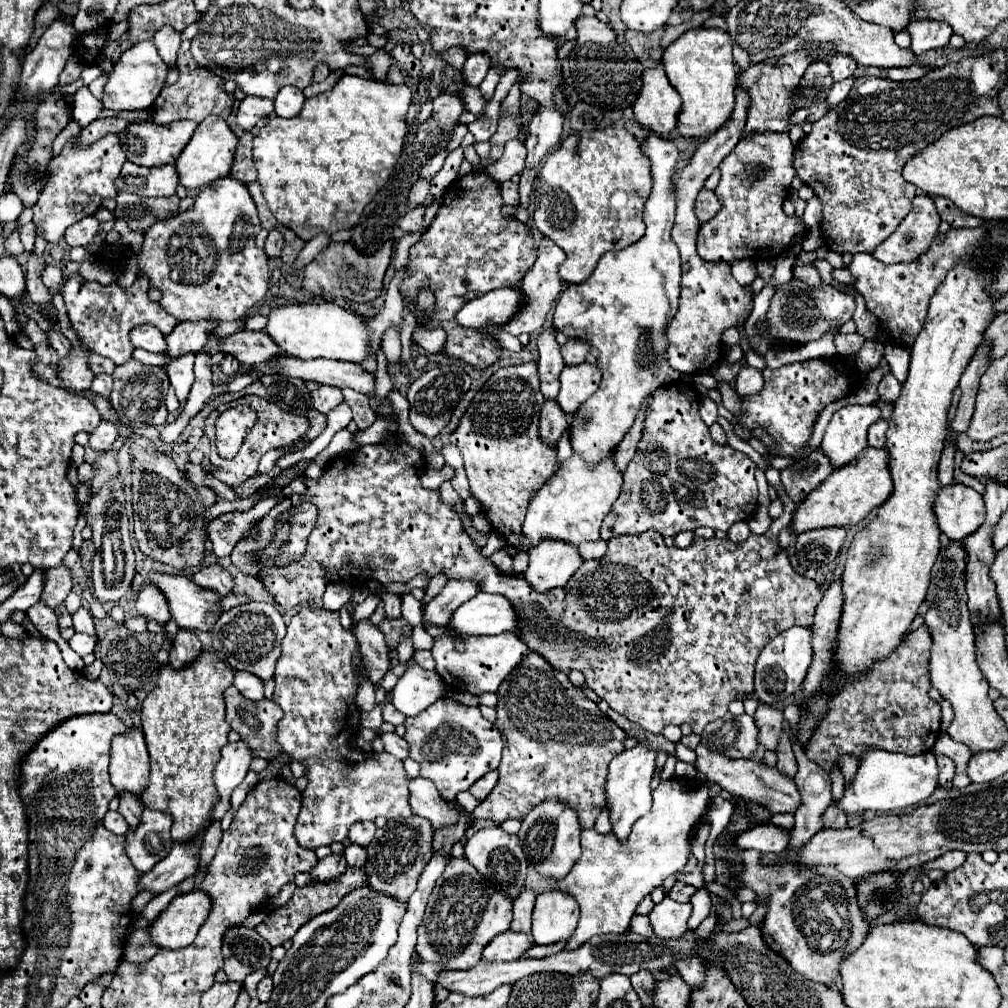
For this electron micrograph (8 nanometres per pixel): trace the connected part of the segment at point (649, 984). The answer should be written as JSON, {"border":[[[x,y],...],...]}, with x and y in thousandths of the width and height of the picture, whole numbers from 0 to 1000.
{"border":[[[635,962],[629,968],[625,968],[625,972],[627,972],[627,978],[633,984],[637,996],[643,998],[645,996],[645,982],[649,980],[649,968],[643,962]]]}

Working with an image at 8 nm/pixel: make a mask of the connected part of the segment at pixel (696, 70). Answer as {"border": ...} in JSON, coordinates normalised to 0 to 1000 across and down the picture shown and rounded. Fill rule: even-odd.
{"border":[[[688,28],[679,32],[657,52],[659,71],[677,95],[677,109],[673,115],[673,131],[677,135],[696,135],[710,131],[728,109],[730,69],[726,58],[724,36],[714,28]]]}

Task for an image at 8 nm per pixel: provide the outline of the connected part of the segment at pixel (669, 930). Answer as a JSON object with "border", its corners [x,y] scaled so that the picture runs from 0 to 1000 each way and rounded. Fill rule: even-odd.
{"border":[[[659,891],[655,897],[649,899],[645,905],[645,915],[649,927],[653,931],[677,931],[681,925],[681,915],[687,907],[687,897],[671,895],[667,891]]]}

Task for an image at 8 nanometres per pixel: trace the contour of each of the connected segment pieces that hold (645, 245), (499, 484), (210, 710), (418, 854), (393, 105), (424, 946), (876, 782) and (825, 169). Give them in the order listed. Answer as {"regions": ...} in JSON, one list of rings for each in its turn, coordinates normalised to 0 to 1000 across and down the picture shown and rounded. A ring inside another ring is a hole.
{"regions":[[[[645,135],[635,141],[639,153],[647,163],[647,179],[649,179],[649,187],[639,208],[639,218],[643,224],[639,236],[623,246],[601,250],[581,280],[567,282],[562,286],[562,290],[558,290],[550,310],[550,323],[554,327],[558,327],[563,335],[577,335],[579,339],[585,339],[585,343],[595,347],[593,353],[593,363],[597,365],[595,385],[563,415],[567,446],[569,450],[577,452],[581,460],[593,460],[595,456],[603,454],[627,425],[639,397],[657,381],[669,379],[677,373],[675,369],[665,365],[661,357],[661,343],[663,343],[661,323],[673,310],[673,296],[675,296],[675,252],[665,234],[671,208],[667,173],[673,161],[673,147],[667,139],[659,139],[653,135]]],[[[532,359],[496,365],[474,387],[472,397],[468,397],[456,423],[446,433],[446,440],[458,448],[466,488],[478,500],[478,508],[484,510],[488,524],[502,538],[514,536],[528,488],[552,466],[552,446],[546,446],[534,435],[538,401]]],[[[202,643],[192,657],[179,665],[163,659],[153,685],[141,696],[141,726],[149,748],[149,778],[141,788],[141,798],[171,808],[175,835],[202,825],[208,804],[216,796],[210,766],[218,744],[226,738],[222,685],[230,675],[232,665],[210,643]]],[[[407,810],[407,812],[397,812],[397,813],[385,813],[379,821],[373,823],[371,833],[363,841],[365,855],[363,855],[361,863],[365,867],[365,877],[381,889],[389,889],[397,895],[405,895],[423,855],[427,855],[427,851],[429,851],[429,847],[427,847],[429,845],[427,843],[429,827],[431,827],[431,823],[429,823],[427,815],[423,815],[423,812]]],[[[341,73],[331,89],[304,99],[294,117],[282,119],[272,115],[262,127],[258,127],[256,135],[252,135],[252,161],[256,167],[256,183],[274,218],[302,240],[319,230],[331,232],[353,224],[359,208],[367,196],[379,188],[397,157],[399,143],[405,133],[403,111],[407,99],[409,89],[403,83],[393,85]]],[[[446,851],[427,887],[423,911],[415,923],[413,944],[419,952],[438,952],[444,962],[462,962],[474,956],[478,950],[478,940],[490,929],[502,925],[506,915],[508,893],[502,885],[492,883],[462,851]]],[[[861,744],[851,760],[851,768],[847,778],[839,782],[837,792],[831,794],[831,800],[839,806],[855,806],[855,804],[871,804],[871,806],[889,806],[899,804],[917,796],[931,782],[931,758],[925,746],[911,750],[897,750],[879,744]]],[[[956,58],[952,62],[938,63],[923,69],[917,77],[905,81],[887,81],[881,77],[849,77],[841,97],[833,101],[823,113],[808,121],[808,129],[788,149],[788,167],[798,183],[802,183],[817,204],[817,216],[813,220],[819,244],[831,252],[859,250],[863,252],[877,236],[891,226],[891,220],[903,210],[909,194],[909,185],[895,177],[897,161],[931,139],[946,125],[958,123],[974,115],[992,115],[990,95],[972,95],[964,81],[964,65],[968,58]]]]}

